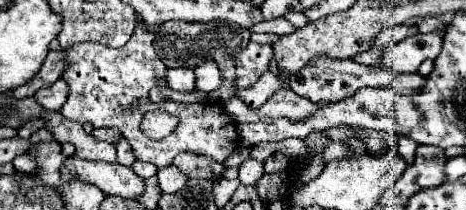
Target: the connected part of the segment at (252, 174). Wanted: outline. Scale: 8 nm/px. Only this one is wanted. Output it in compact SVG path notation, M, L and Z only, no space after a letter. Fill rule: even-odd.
M247 159L239 165L239 181L243 185L255 185L263 175L263 163L255 159Z

